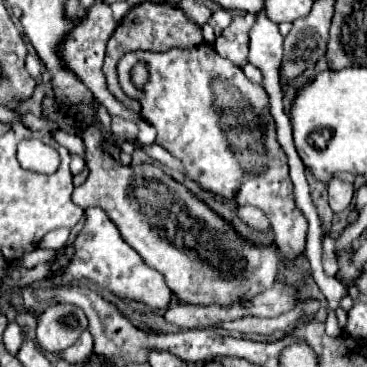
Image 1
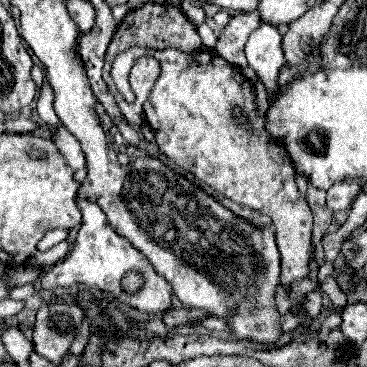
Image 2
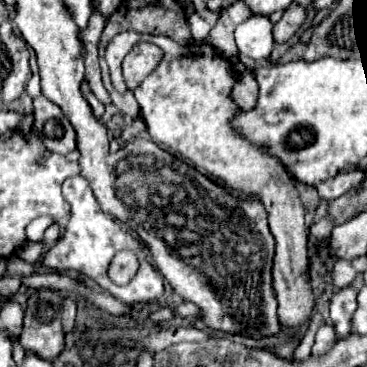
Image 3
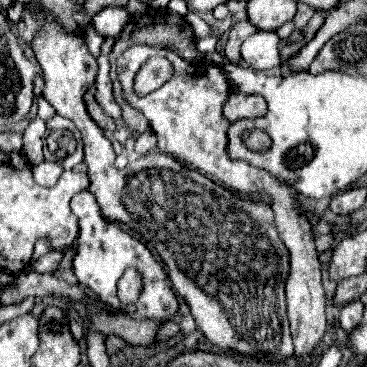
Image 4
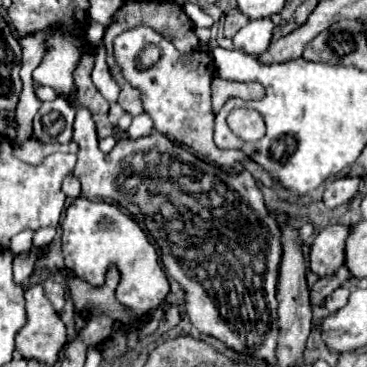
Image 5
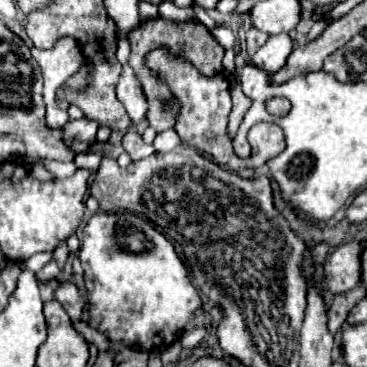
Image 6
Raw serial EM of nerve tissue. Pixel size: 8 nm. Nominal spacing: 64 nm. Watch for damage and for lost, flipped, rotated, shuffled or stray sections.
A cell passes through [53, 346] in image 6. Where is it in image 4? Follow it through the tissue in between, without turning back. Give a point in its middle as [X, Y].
[59, 354]

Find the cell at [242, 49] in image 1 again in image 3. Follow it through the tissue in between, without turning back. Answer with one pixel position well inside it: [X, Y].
[222, 36]

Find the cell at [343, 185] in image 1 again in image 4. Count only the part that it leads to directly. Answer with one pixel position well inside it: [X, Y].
[351, 201]

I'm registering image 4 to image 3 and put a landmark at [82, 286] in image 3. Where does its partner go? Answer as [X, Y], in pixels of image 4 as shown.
[92, 300]

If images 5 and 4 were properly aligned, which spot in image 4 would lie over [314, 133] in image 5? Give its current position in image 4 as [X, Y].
[323, 146]

